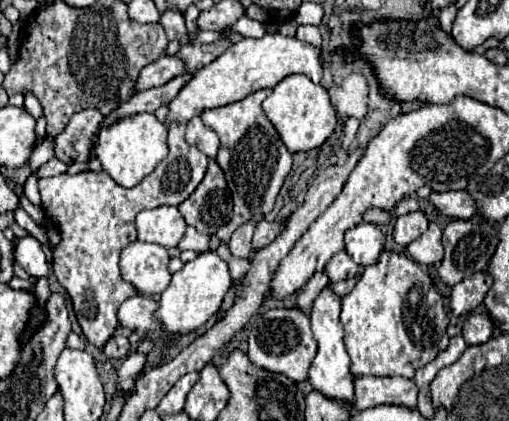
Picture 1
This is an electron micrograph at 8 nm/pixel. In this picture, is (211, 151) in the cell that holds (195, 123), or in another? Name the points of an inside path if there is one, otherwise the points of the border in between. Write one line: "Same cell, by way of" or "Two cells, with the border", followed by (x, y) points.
Same cell, by way of (202, 137)

